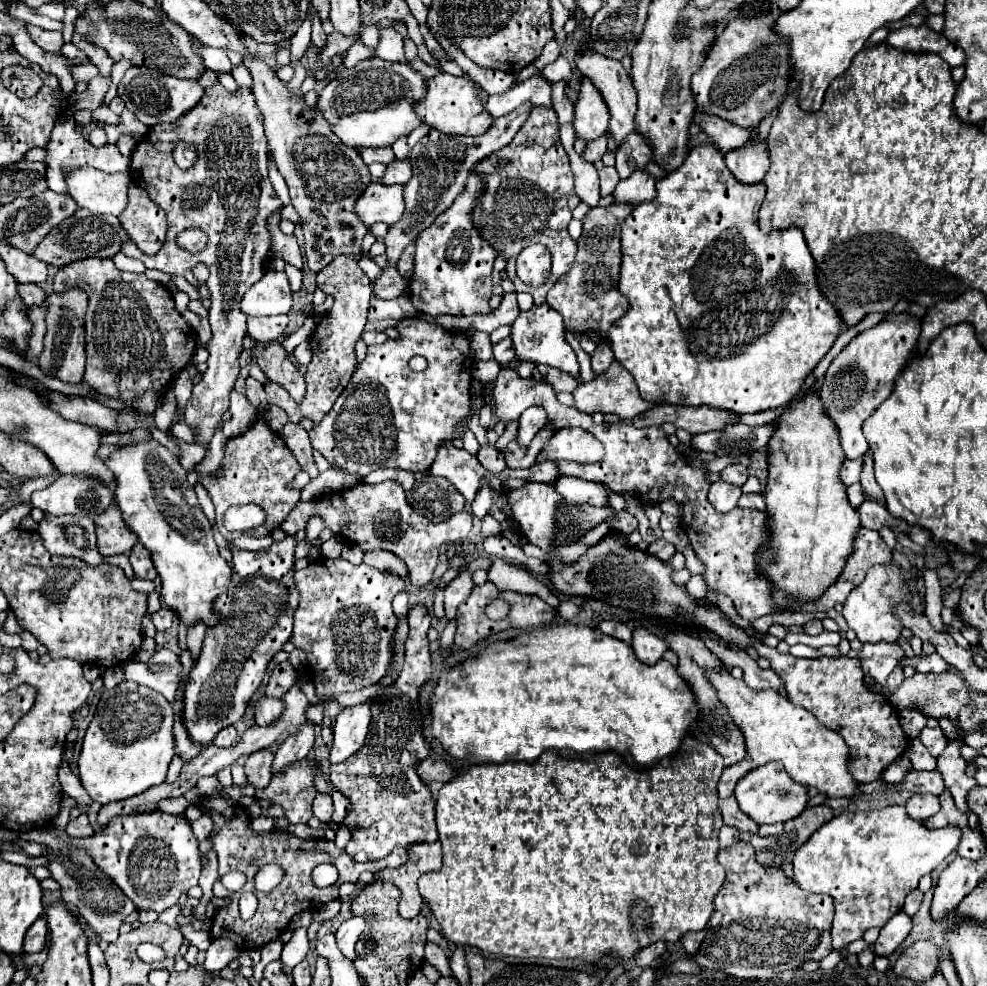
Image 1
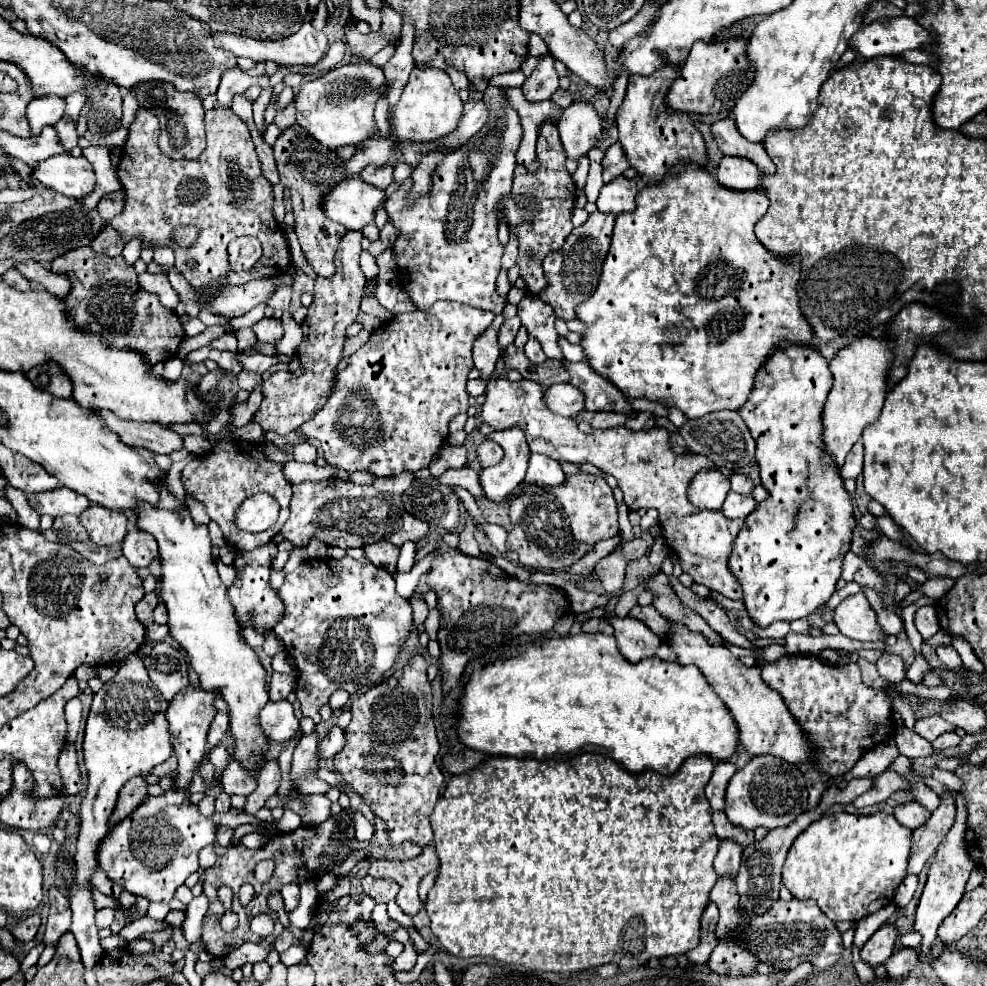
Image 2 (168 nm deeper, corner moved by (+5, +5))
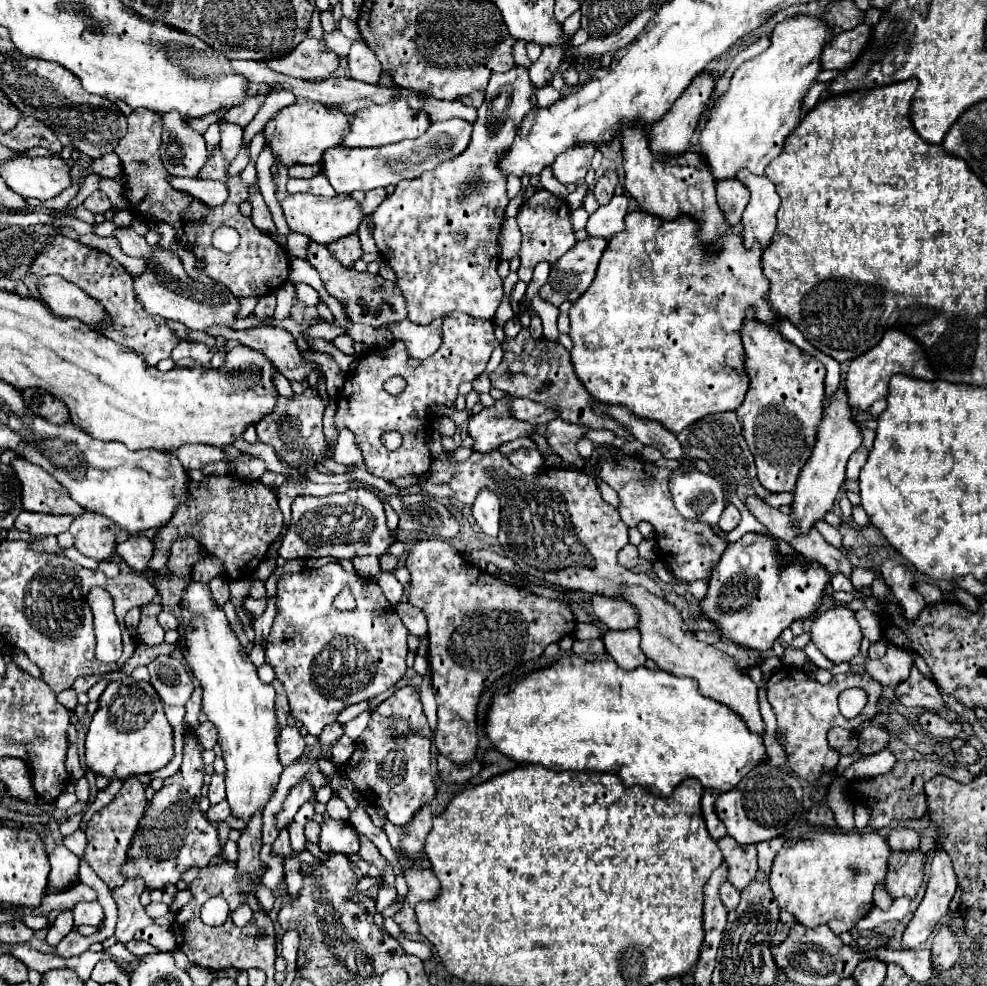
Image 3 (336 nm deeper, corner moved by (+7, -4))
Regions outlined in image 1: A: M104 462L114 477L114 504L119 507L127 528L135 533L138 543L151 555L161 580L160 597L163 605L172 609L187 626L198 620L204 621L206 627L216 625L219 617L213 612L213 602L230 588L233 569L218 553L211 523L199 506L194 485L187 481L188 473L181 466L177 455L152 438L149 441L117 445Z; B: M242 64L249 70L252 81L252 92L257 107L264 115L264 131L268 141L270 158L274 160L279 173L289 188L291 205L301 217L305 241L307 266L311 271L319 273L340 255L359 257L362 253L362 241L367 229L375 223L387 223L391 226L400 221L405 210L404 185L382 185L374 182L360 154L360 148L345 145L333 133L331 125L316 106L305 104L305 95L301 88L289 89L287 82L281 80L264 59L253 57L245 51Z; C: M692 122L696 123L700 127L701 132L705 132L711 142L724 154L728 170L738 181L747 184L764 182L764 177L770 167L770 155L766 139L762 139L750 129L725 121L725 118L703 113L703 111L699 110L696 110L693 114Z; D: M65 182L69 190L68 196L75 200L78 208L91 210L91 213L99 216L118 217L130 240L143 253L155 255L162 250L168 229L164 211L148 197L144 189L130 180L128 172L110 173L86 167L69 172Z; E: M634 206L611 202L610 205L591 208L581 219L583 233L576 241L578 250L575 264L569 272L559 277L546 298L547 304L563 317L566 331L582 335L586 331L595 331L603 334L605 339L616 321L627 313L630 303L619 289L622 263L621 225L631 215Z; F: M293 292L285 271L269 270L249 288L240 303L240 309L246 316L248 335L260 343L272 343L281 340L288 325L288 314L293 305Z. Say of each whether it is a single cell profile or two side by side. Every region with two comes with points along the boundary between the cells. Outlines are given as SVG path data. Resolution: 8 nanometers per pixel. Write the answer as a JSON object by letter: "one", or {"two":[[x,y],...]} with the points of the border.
{"A":"one","B":{"two":[[373,181],[362,191],[354,205],[355,212],[367,228]]},"C":{"two":[[753,132],[751,138],[744,144],[724,154]]},"D":{"two":[[131,181],[127,187],[127,203],[119,217]]},"E":"one","F":{"two":[[287,314],[266,315],[246,316]]}}

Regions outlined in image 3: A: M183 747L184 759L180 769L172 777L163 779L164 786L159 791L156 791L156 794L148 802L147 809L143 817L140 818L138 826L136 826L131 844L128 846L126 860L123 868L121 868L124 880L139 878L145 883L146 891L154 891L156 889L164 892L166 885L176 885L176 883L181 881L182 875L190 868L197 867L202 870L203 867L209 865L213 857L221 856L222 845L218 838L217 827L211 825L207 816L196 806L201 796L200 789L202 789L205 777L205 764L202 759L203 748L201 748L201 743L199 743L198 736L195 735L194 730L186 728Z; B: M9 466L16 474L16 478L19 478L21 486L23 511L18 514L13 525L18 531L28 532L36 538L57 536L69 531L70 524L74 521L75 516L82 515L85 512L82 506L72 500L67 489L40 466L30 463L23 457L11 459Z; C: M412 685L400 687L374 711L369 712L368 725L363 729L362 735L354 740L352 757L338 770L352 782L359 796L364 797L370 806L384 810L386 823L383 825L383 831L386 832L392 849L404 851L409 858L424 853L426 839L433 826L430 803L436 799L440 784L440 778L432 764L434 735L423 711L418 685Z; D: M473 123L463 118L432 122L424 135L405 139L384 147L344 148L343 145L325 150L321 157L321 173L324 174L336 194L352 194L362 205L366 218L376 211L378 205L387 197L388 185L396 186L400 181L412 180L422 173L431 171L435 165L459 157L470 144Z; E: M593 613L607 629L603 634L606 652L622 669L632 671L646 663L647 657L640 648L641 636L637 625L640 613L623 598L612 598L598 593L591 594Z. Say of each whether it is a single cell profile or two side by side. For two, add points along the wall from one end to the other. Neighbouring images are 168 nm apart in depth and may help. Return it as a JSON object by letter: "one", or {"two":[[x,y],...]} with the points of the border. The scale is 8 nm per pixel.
{"A":"one","B":{"two":[[23,510],[45,512],[54,515],[66,513],[74,516]]},"C":{"two":[[429,804],[427,803],[409,822],[402,826],[397,826],[386,820]]},"D":{"two":[[384,188],[376,187],[367,191],[356,190],[352,194]]},"E":{"two":[[636,628],[622,629],[609,630]]}}

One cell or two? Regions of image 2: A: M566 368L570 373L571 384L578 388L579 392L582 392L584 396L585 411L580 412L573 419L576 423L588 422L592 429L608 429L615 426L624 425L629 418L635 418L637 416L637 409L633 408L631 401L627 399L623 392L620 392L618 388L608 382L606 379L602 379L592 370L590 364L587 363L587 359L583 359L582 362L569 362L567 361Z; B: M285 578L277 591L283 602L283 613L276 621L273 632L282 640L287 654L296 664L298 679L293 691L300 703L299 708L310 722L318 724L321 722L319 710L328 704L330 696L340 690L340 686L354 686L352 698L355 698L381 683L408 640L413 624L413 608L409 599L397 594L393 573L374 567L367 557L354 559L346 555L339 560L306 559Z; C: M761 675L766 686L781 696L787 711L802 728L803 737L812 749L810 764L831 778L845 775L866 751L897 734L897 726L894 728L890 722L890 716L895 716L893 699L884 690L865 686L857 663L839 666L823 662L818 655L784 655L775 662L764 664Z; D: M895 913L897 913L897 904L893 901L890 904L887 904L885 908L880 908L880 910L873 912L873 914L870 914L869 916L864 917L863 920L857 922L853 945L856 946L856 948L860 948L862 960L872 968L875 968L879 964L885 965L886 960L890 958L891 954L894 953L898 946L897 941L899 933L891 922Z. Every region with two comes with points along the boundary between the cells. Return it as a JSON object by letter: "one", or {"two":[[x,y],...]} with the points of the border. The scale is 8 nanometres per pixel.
{"A":{"two":[[585,411],[617,411],[630,417]]},"B":"one","C":"one","D":{"two":[[890,921],[884,923],[863,944],[861,949]]}}

